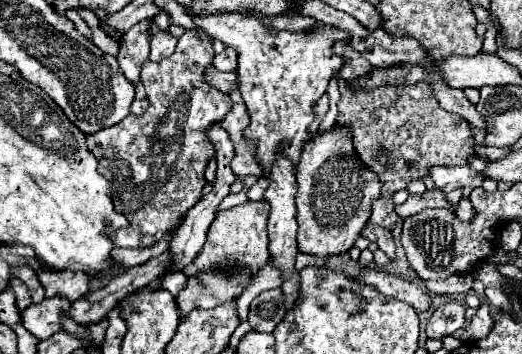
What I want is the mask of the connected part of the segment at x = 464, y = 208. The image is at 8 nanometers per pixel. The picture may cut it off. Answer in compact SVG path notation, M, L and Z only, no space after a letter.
M462 198L460 204L456 206L456 216L462 220L462 222L472 222L474 220L474 208L470 204L470 198Z

